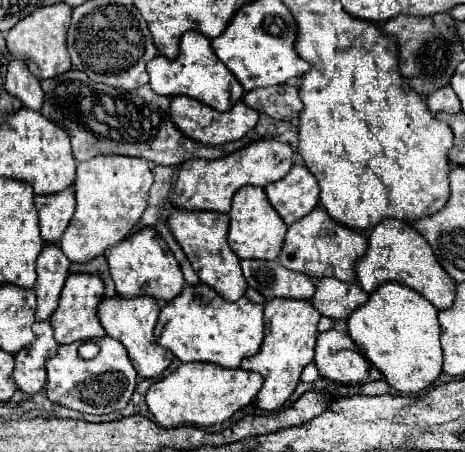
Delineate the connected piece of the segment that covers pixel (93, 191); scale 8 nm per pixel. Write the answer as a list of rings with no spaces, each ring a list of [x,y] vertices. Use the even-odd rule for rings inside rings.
[[[98,156],[78,164],[74,194],[76,212],[60,240],[60,248],[70,262],[88,262],[108,246],[122,242],[138,224],[148,206],[148,190],[152,186],[152,172],[146,160],[130,156]]]

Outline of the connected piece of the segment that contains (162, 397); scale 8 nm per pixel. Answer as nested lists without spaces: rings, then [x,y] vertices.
[[[186,362],[180,364],[178,370],[168,374],[164,380],[154,382],[146,392],[146,404],[154,420],[164,428],[176,428],[184,424],[210,426],[222,424],[234,412],[250,404],[262,388],[260,376],[256,372],[228,370],[218,364],[202,364],[202,362]]]

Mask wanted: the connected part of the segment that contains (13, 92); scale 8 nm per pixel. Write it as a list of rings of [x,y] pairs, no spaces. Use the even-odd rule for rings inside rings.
[[[10,60],[4,88],[10,96],[18,98],[30,110],[40,110],[44,104],[44,92],[40,88],[40,80],[36,80],[36,76],[28,72],[24,60]]]

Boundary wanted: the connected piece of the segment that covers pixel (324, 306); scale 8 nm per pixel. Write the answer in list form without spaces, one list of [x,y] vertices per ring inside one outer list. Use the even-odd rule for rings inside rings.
[[[318,280],[312,304],[322,316],[346,320],[360,304],[366,304],[368,294],[358,284],[344,284],[340,280]]]

